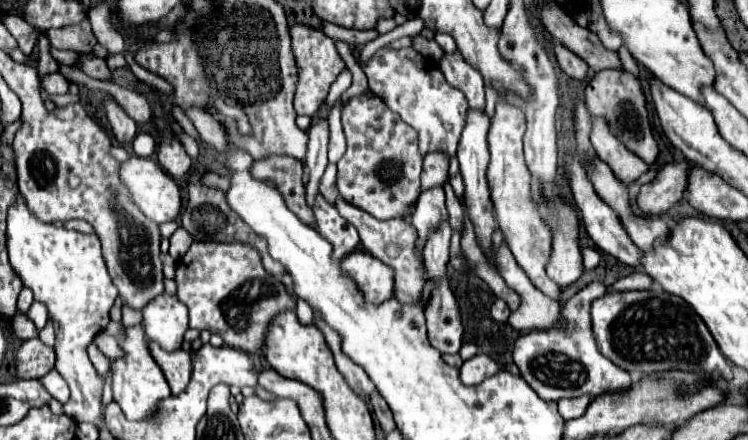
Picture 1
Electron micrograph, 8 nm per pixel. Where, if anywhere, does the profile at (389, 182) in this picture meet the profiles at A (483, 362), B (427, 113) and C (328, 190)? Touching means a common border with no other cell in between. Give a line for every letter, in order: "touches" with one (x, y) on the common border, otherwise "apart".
A: apart
B: touches (402, 121)
C: touches (336, 181)

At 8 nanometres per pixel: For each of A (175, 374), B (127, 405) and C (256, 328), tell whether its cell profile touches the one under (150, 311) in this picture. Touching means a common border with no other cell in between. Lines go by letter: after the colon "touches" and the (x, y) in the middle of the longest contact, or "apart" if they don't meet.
A: touches (162, 348)
B: touches (145, 332)
C: touches (186, 309)

